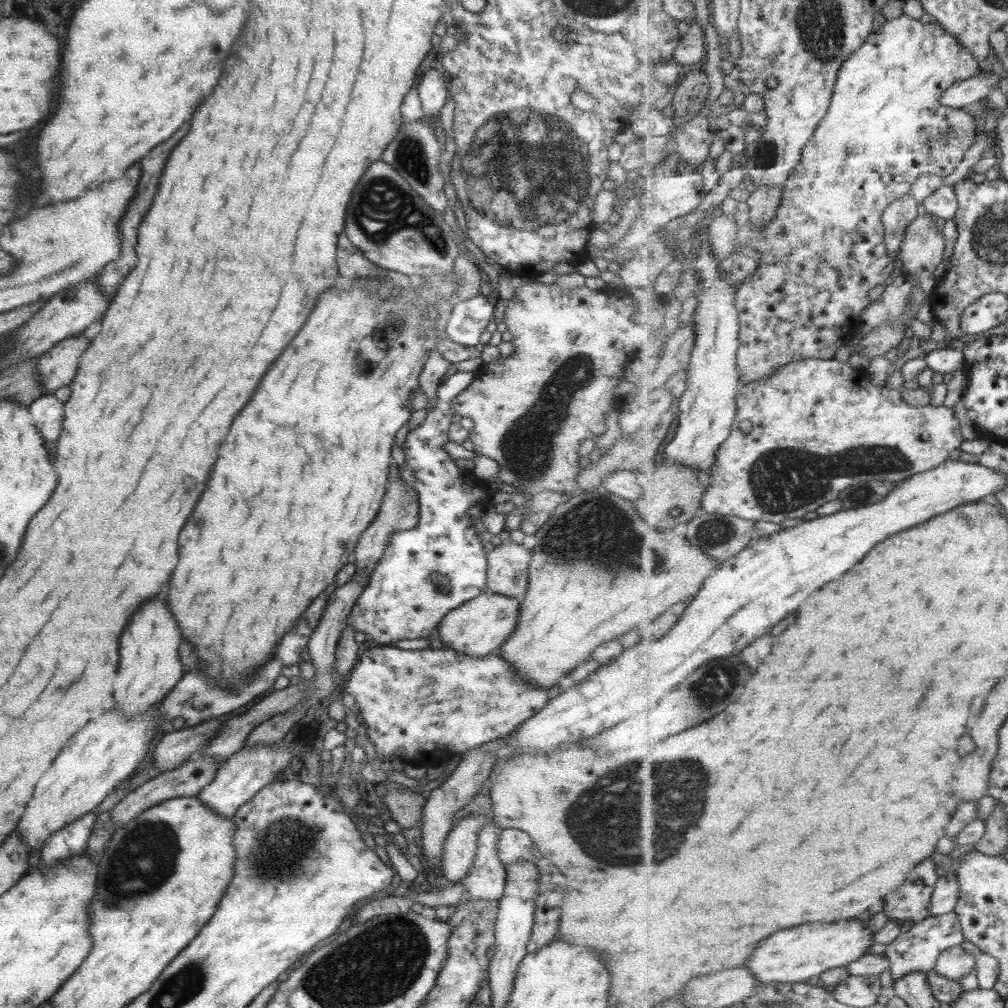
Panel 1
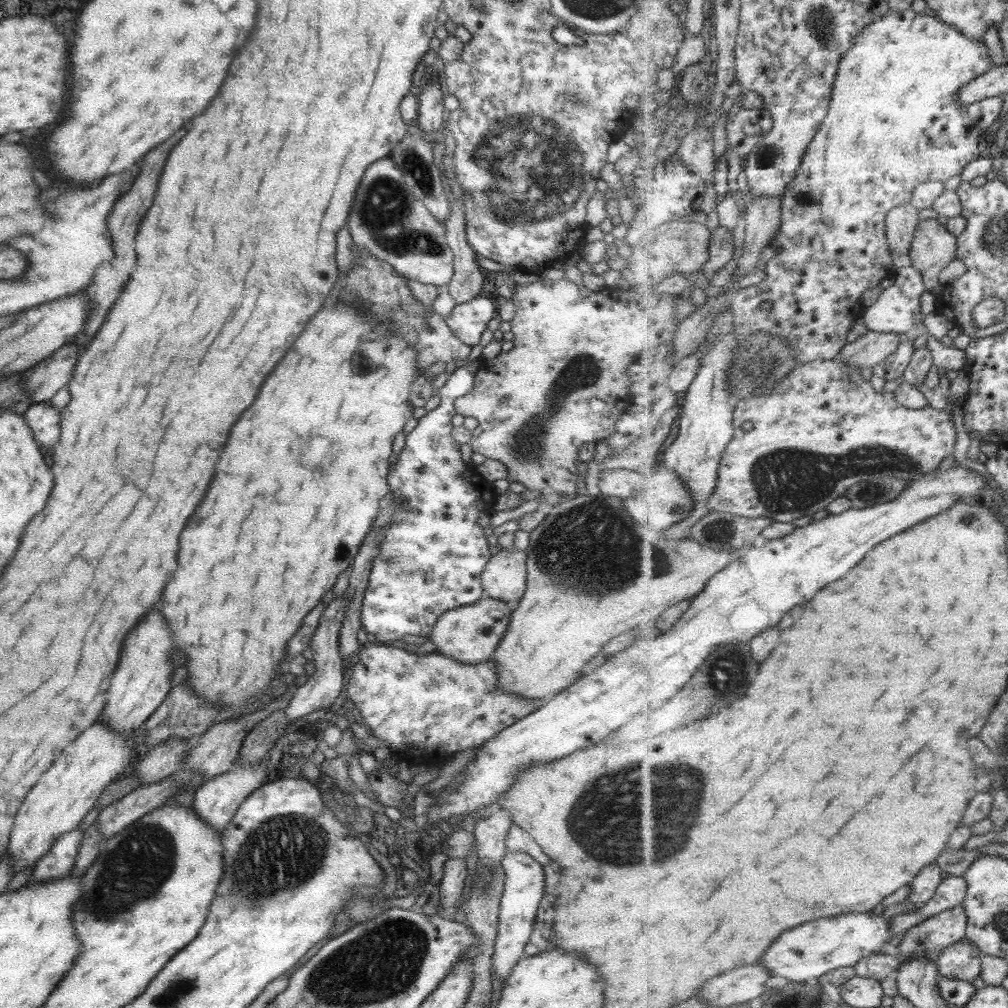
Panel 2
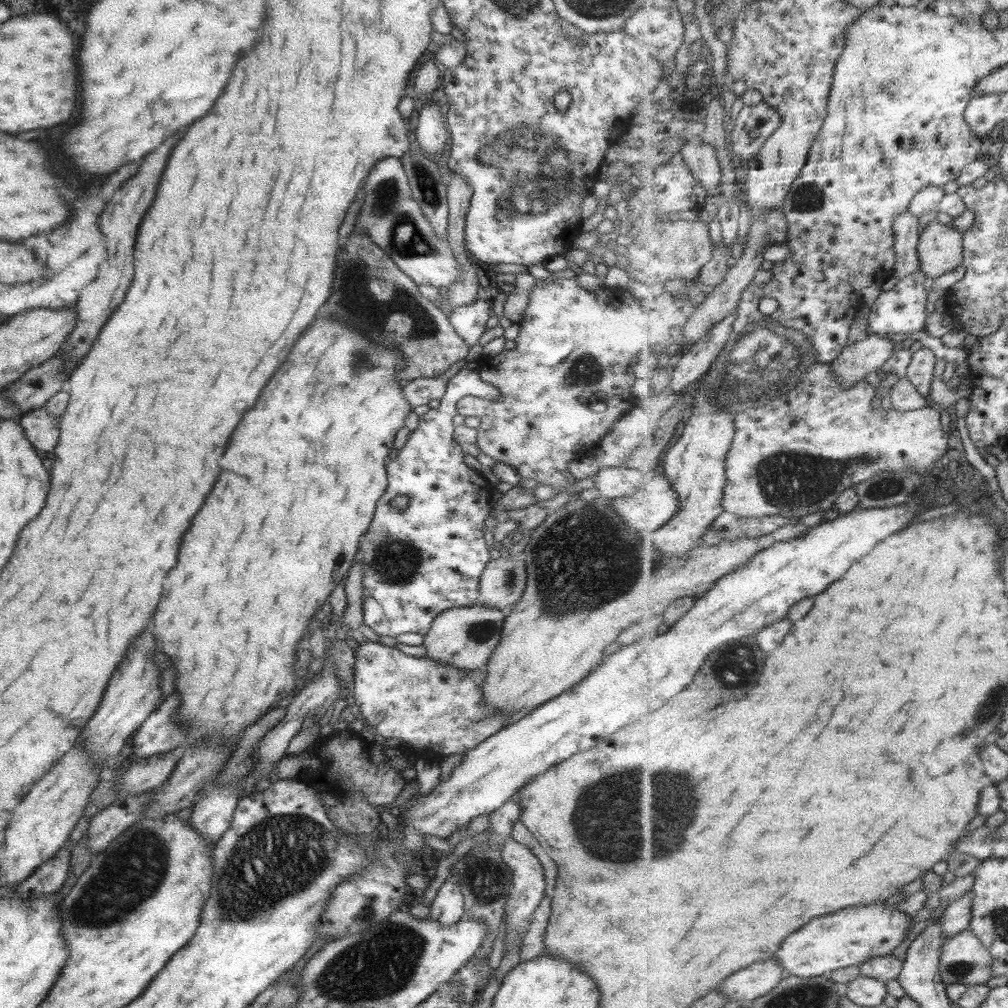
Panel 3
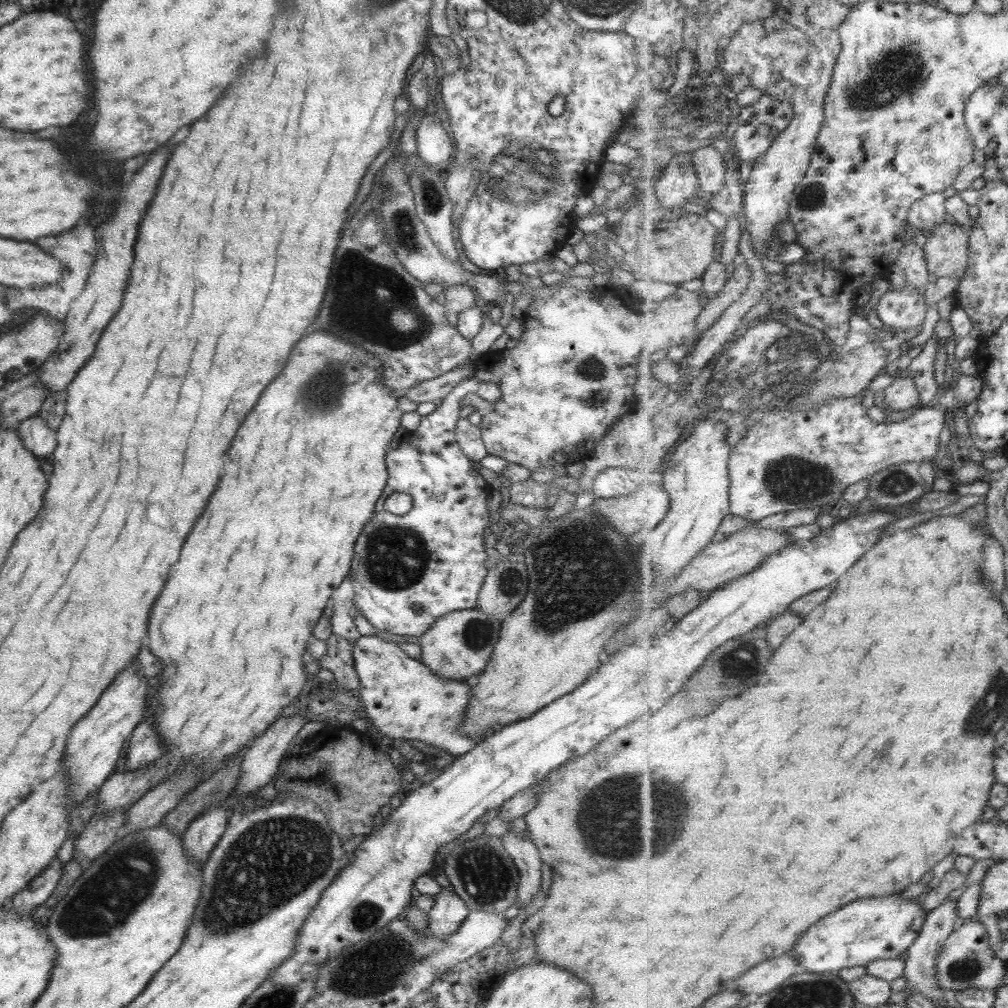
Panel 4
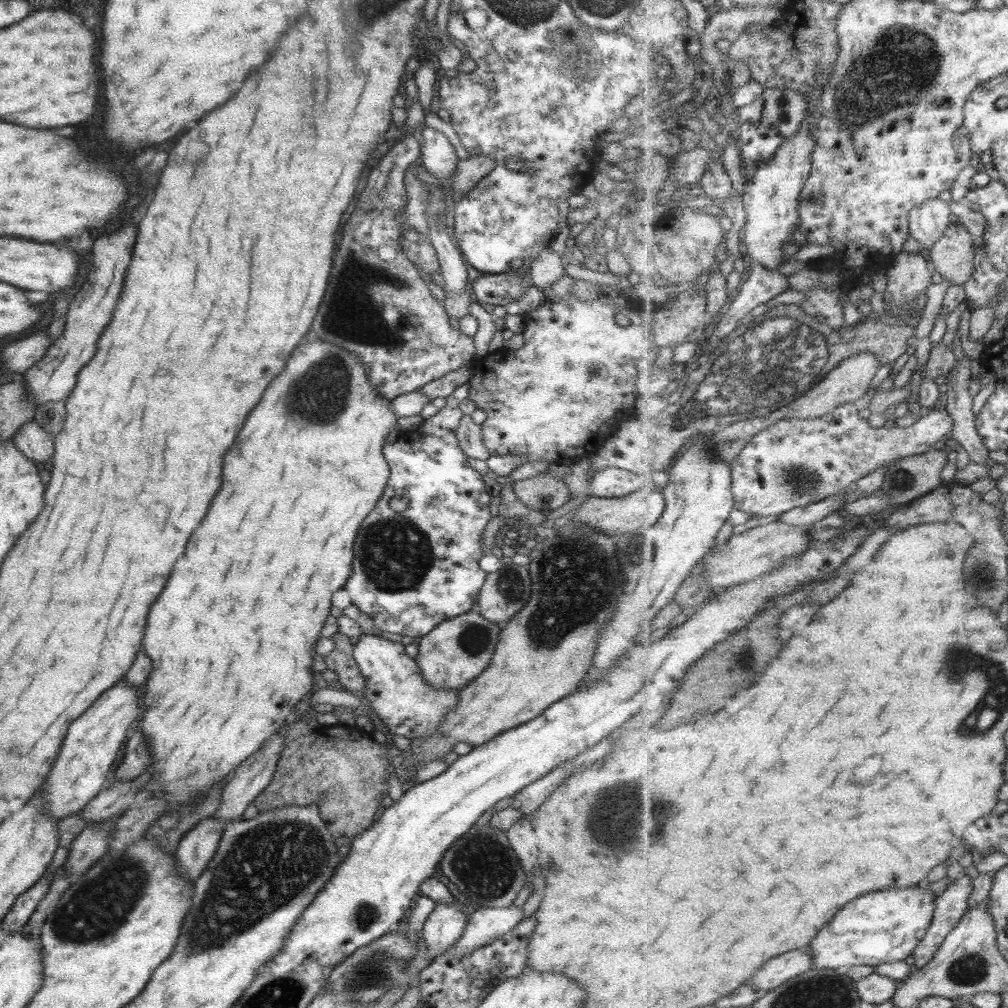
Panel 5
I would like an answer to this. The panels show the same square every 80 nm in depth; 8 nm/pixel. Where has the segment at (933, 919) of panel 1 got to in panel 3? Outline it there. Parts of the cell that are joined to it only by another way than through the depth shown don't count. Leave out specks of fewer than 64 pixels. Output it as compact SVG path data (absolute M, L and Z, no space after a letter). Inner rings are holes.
M971 891L942 912L941 927L945 933L945 940L957 937L959 933L970 928L971 922L973 922L973 898L975 898L975 893Z

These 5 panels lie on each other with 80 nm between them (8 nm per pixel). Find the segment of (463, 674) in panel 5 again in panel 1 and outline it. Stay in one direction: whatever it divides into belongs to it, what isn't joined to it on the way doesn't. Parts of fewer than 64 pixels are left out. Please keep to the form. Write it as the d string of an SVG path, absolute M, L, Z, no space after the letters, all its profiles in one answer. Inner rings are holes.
M483 593L467 599L449 611L437 624L443 648L470 657L482 657L498 650L516 629L520 600L500 594Z

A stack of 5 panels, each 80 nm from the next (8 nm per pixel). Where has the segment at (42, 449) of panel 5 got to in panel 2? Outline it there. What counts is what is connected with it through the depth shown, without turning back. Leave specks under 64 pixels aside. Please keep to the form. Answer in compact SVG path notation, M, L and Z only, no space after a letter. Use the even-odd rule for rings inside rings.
M45 400L31 404L23 416L37 446L51 447L57 443L60 436L60 411L53 408L51 402Z

